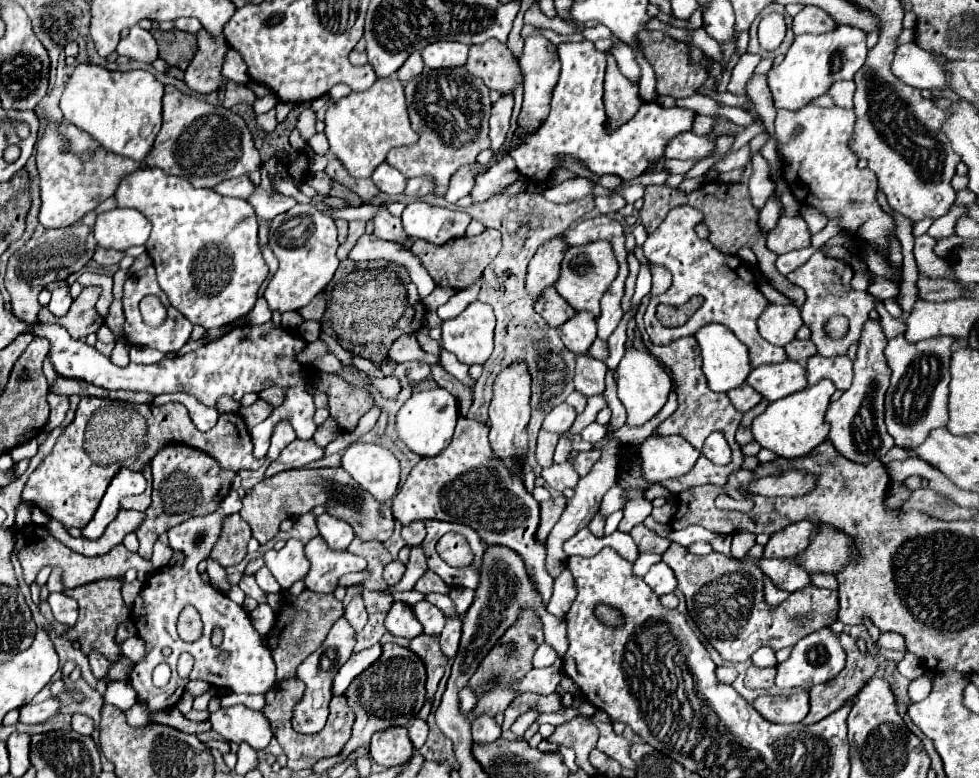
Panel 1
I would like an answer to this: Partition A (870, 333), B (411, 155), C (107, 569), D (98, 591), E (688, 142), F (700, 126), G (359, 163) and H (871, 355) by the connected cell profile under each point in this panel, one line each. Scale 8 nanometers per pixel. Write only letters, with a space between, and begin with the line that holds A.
A H
B
C
D
E
F
G

